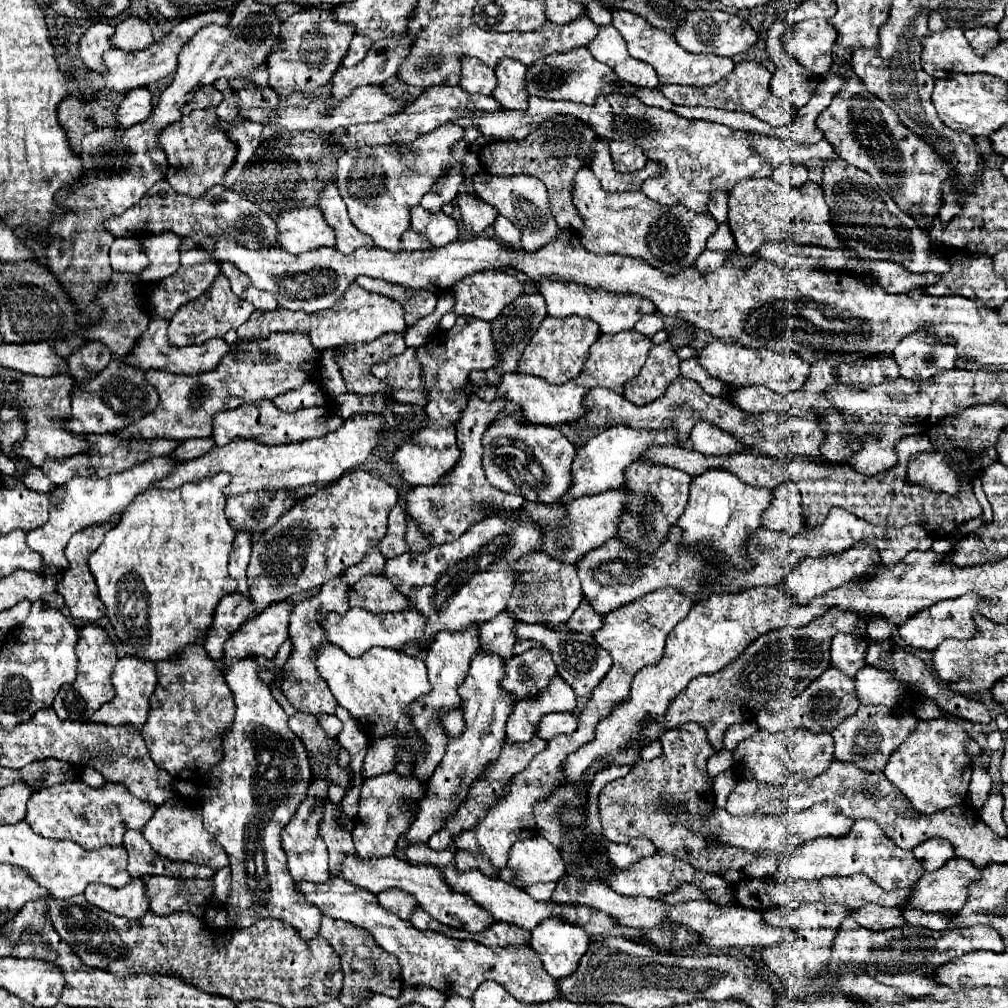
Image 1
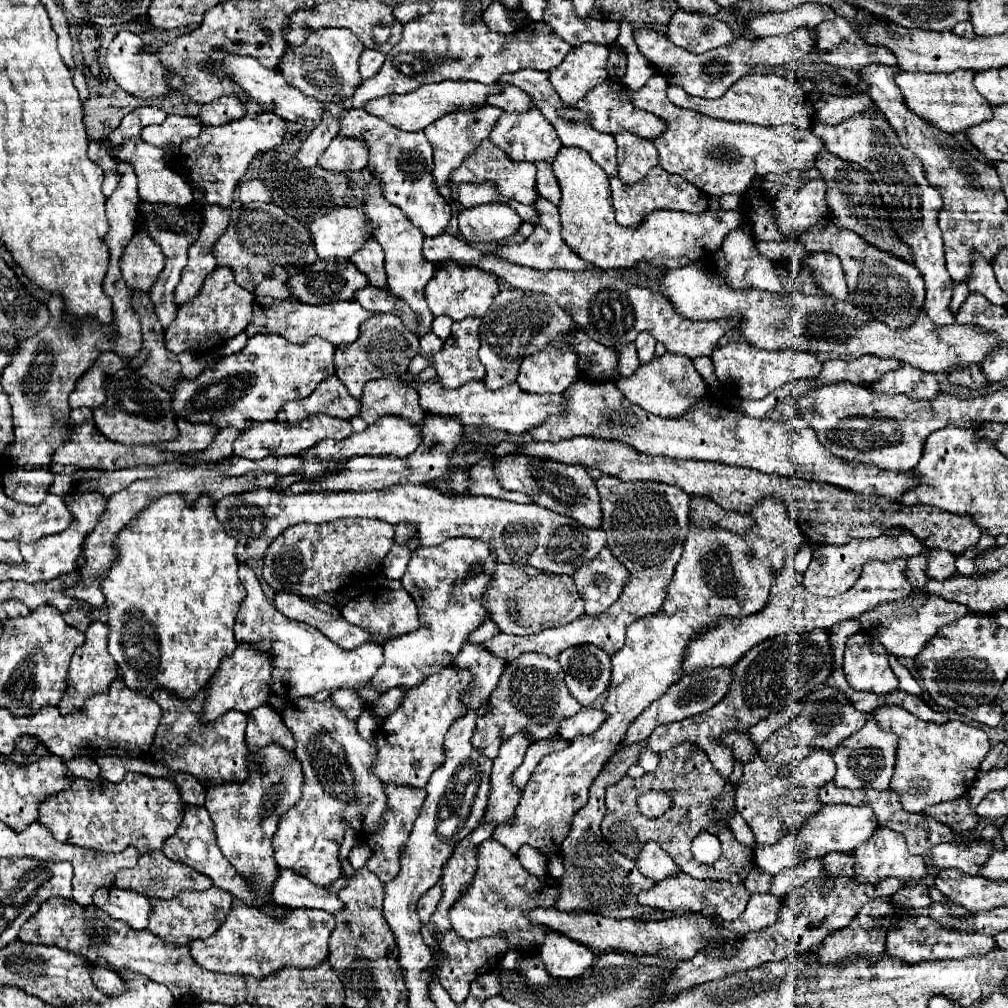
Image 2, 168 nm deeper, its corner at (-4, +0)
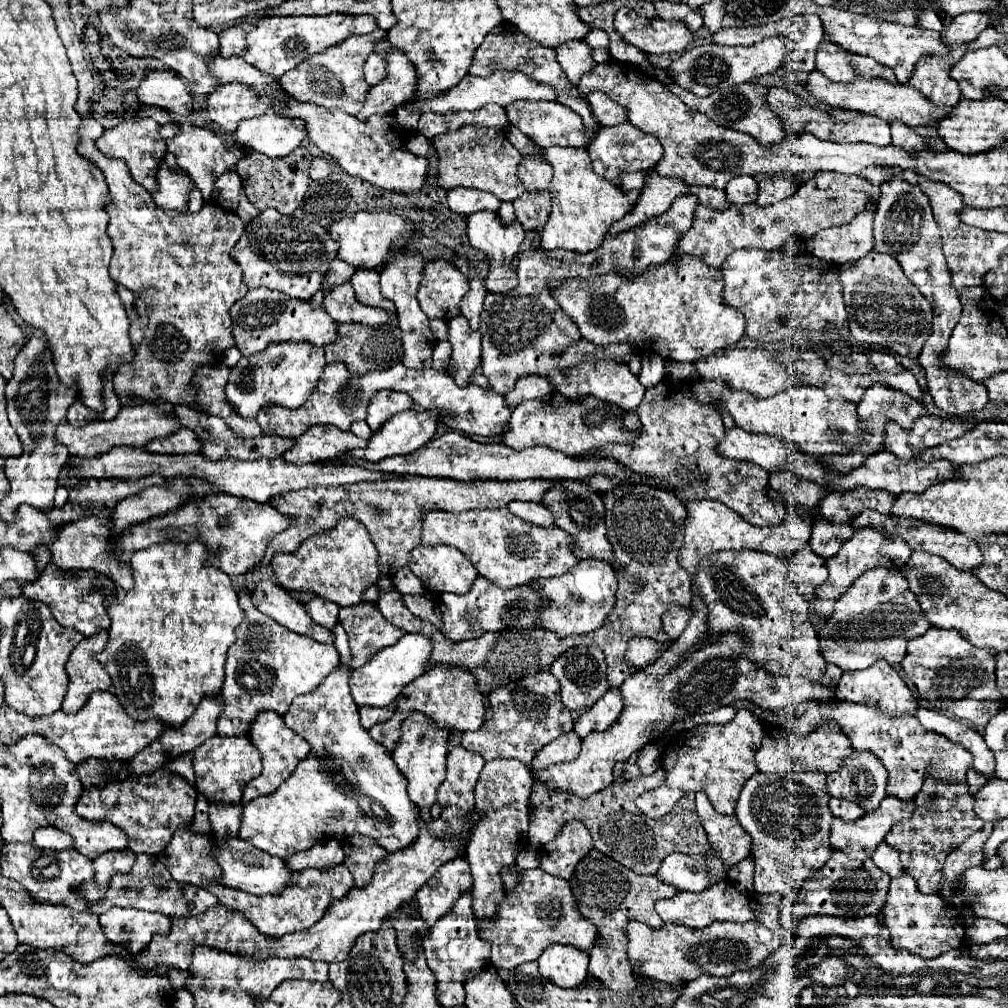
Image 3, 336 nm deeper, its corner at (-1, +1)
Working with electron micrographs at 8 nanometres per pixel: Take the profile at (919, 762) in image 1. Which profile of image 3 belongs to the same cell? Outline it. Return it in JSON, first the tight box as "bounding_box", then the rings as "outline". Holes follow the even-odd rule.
{"bounding_box":[763,701,973,801],"outline":[[[841,701],[839,705],[827,707],[827,705],[809,705],[801,715],[791,715],[785,723],[785,719],[775,721],[763,721],[763,731],[769,737],[783,739],[787,735],[795,737],[807,737],[817,727],[823,725],[837,725],[851,741],[851,747],[859,751],[859,747],[869,749],[887,769],[889,781],[887,781],[887,793],[893,797],[899,797],[901,801],[913,801],[919,789],[923,787],[925,773],[933,773],[937,779],[943,781],[965,781],[967,767],[973,765],[973,755],[959,747],[957,743],[949,741],[943,735],[937,735],[933,731],[925,731],[925,727],[911,715],[905,715],[901,719],[889,719],[887,715],[881,715],[881,711],[873,711],[873,707],[857,705]]]}

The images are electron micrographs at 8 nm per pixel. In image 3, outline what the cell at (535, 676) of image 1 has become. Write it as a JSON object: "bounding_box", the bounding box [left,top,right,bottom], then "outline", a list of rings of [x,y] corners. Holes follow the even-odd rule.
{"bounding_box":[461,671,573,767],"outline":[[[543,671],[533,677],[509,683],[489,695],[495,717],[485,721],[475,733],[463,733],[461,745],[467,751],[479,753],[485,761],[491,759],[517,759],[531,767],[531,761],[541,747],[557,739],[561,733],[573,729],[573,715],[559,699],[559,685],[549,671]]]}

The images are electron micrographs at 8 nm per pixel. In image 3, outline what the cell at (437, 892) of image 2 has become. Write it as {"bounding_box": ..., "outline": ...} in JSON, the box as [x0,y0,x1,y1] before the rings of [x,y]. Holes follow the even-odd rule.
{"bounding_box":[417,859,473,927],"outline":[[[465,859],[449,861],[417,891],[419,915],[425,919],[425,923],[429,923],[429,927],[433,927],[435,921],[447,915],[455,901],[471,889],[473,877],[469,863],[465,863]]]}

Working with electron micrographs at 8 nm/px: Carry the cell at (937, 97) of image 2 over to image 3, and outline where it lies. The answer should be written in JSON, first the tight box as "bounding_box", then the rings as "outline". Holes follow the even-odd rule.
{"bounding_box":[805,71,951,127],"outline":[[[813,71],[813,73],[809,73],[809,77],[805,81],[805,89],[817,101],[823,101],[825,105],[829,105],[833,109],[847,109],[847,111],[857,111],[857,113],[865,113],[865,115],[875,115],[887,123],[893,123],[895,119],[899,119],[909,127],[935,125],[939,119],[943,119],[951,111],[951,107],[947,107],[947,109],[933,107],[933,103],[929,103],[929,99],[925,99],[919,91],[913,91],[911,87],[907,87],[903,83],[891,85],[885,79],[869,79],[869,81],[855,79],[851,83],[833,83],[819,71]]]}

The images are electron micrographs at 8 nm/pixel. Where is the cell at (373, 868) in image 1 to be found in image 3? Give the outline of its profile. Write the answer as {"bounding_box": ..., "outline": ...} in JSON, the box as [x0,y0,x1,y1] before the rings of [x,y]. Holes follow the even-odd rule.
{"bounding_box":[477,869,597,969],"outline":[[[541,869],[525,871],[521,885],[513,893],[505,895],[497,917],[477,923],[481,939],[491,943],[491,963],[501,969],[515,969],[521,963],[537,961],[545,947],[553,943],[569,943],[583,951],[591,951],[597,943],[597,925],[589,923],[581,915],[569,881],[557,879]]]}

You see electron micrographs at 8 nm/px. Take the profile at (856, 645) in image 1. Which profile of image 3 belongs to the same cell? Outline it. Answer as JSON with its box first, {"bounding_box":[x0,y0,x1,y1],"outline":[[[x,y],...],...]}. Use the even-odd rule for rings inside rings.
{"bounding_box":[835,659,917,717],"outline":[[[883,659],[875,663],[875,667],[863,669],[863,671],[849,671],[847,675],[841,675],[841,681],[837,685],[835,697],[839,701],[853,701],[853,703],[865,703],[875,705],[889,717],[903,717],[903,715],[915,715],[917,713],[917,697],[915,693],[905,685],[905,681],[897,675],[897,671],[885,663]]]}

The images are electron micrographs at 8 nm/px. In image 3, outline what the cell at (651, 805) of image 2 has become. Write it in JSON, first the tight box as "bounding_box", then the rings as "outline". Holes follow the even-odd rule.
{"bounding_box":[637,711,761,819],"outline":[[[737,711],[737,715],[725,725],[699,725],[691,731],[679,733],[679,737],[671,739],[663,749],[665,781],[657,789],[637,797],[637,807],[645,815],[659,819],[667,815],[685,793],[701,791],[721,815],[735,815],[735,803],[745,781],[757,773],[755,753],[759,751],[761,741],[761,721],[749,711]]]}

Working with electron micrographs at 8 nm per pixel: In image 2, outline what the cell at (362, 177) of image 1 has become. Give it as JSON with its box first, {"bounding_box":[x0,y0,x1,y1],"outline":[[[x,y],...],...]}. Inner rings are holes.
{"bounding_box":[362,194,434,336],"outline":[[[364,194],[362,198],[364,216],[368,220],[368,226],[372,228],[374,240],[384,248],[384,264],[386,264],[386,276],[388,276],[388,290],[394,296],[400,296],[410,304],[410,308],[420,316],[420,328],[416,330],[416,336],[422,336],[432,326],[432,312],[428,312],[428,304],[424,300],[424,286],[434,276],[434,264],[430,260],[424,260],[422,256],[422,240],[424,234],[396,208],[390,204],[382,194]]]}

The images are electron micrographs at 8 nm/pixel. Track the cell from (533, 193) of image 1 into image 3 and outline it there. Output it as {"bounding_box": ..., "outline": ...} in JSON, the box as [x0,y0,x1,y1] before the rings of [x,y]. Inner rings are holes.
{"bounding_box":[447,187,501,215],"outline":[[[455,187],[453,191],[449,191],[447,201],[449,201],[449,209],[461,215],[471,215],[477,211],[497,211],[501,205],[501,201],[495,195],[465,187]]]}

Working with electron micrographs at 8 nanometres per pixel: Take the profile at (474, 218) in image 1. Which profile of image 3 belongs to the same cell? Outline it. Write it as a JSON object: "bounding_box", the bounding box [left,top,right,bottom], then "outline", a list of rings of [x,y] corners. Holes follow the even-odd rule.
{"bounding_box":[467,211,525,293],"outline":[[[479,211],[479,213],[473,213],[467,217],[467,237],[475,249],[481,249],[487,255],[491,275],[487,275],[487,279],[485,279],[485,289],[489,293],[509,293],[511,289],[515,289],[519,283],[517,283],[517,273],[511,267],[511,261],[517,257],[519,245],[525,239],[525,231],[523,231],[521,223],[513,221],[511,225],[505,225],[497,217],[497,213]]]}

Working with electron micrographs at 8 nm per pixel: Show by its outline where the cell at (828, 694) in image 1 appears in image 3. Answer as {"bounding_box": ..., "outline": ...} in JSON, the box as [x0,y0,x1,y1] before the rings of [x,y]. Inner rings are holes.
{"bounding_box":[755,727,851,775],"outline":[[[821,727],[821,731],[815,731],[813,735],[809,735],[809,739],[791,739],[789,743],[777,743],[777,739],[765,737],[761,749],[755,755],[755,761],[761,773],[779,775],[779,773],[799,773],[799,771],[821,771],[829,775],[839,771],[841,763],[849,755],[851,755],[849,739],[845,739],[841,731],[833,731],[833,727],[829,727],[829,731]]]}

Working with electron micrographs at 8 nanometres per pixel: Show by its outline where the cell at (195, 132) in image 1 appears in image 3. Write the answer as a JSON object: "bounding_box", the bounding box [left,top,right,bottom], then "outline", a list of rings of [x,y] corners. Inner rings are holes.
{"bounding_box":[237,115,307,157],"outline":[[[261,115],[243,119],[237,129],[237,145],[263,151],[267,157],[285,157],[307,139],[305,121],[285,115]]]}

